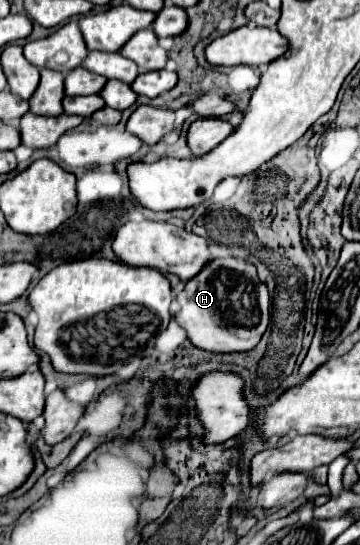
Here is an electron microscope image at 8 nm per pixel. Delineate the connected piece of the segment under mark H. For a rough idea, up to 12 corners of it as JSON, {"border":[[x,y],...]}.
{"border":[[212,260],[174,318],[200,350],[256,348],[270,296],[252,264]]}

